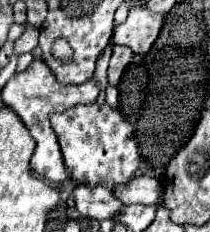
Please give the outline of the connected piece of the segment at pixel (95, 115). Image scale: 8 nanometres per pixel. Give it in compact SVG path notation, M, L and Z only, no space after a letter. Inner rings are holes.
M96 103L76 105L76 107L68 109L66 113L54 113L50 117L50 121L52 121L52 129L58 135L64 163L74 181L84 183L88 187L104 185L108 189L130 183L130 181L122 181L122 179L136 173L140 155L138 155L138 145L136 145L136 155L122 155L122 151L124 151L122 139L124 137L134 139L134 129L118 111L112 111L106 103L102 107L98 107ZM118 175L122 179L118 179Z

